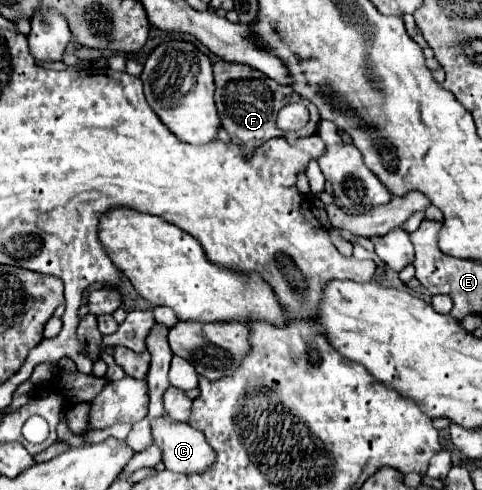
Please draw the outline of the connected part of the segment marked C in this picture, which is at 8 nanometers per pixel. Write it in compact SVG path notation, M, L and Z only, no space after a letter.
M167 416L155 418L151 422L151 434L163 452L165 468L171 472L201 472L215 460L215 452L205 436L187 422L175 422Z

